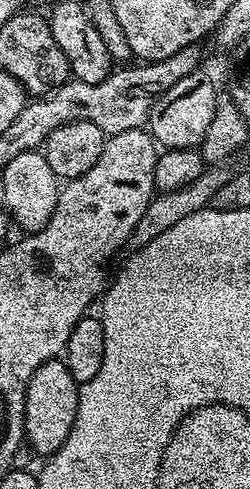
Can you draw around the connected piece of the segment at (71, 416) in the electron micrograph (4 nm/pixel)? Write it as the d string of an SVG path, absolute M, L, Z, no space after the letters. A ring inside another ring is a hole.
M55 358L44 362L32 374L26 391L26 434L24 437L27 445L31 444L42 458L49 458L64 446L72 426L76 422L76 410L78 409L79 385L72 378L65 359Z

